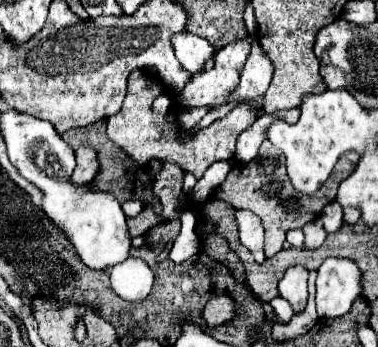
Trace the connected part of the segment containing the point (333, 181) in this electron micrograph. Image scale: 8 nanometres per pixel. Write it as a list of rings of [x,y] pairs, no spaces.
[[[263,142],[255,160],[251,160],[247,164],[235,164],[231,168],[229,176],[217,188],[215,196],[219,200],[225,200],[233,208],[247,208],[247,210],[251,210],[253,214],[257,214],[261,218],[261,224],[265,228],[265,256],[271,258],[283,248],[285,234],[289,230],[303,228],[307,222],[315,220],[321,214],[325,204],[335,200],[337,186],[341,184],[341,180],[345,180],[355,170],[357,162],[359,162],[359,154],[353,154],[353,152],[343,154],[339,158],[331,178],[313,196],[303,196],[303,194],[297,194],[293,190],[293,186],[291,186],[291,182],[287,178],[283,154],[279,154],[279,150],[275,150],[275,146],[271,146],[269,142]]]

